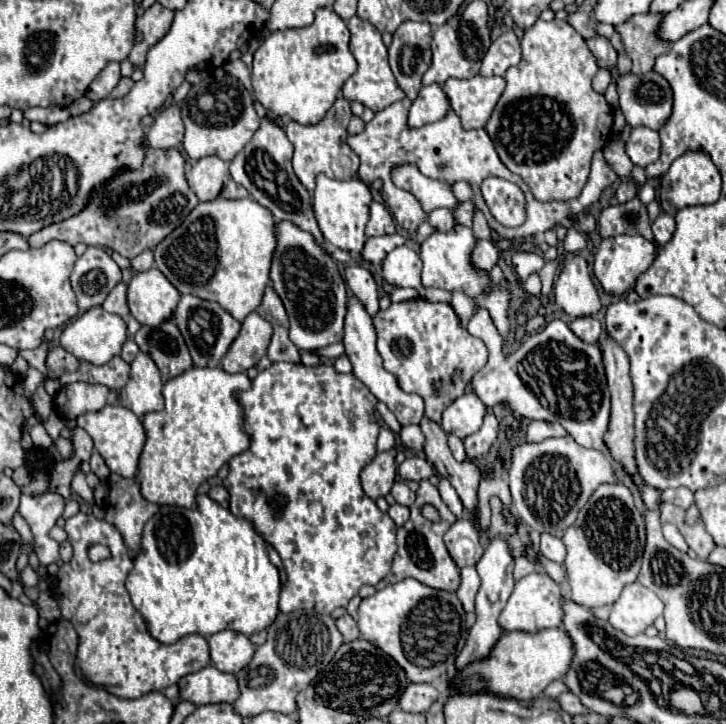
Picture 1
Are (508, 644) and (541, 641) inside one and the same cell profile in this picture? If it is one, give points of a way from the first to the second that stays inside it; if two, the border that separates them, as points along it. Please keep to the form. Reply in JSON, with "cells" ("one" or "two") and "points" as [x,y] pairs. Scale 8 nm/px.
{"cells":"one","points":[[525,639]]}

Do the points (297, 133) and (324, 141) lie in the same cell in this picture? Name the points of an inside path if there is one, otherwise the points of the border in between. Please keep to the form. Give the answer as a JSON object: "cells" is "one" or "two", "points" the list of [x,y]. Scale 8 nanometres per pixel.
{"cells":"one","points":[[311,138]]}

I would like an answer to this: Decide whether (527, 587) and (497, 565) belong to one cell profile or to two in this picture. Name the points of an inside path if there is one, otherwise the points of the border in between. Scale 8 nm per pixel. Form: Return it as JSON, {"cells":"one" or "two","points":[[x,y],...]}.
{"cells":"two","points":[[503,631],[498,624],[498,618],[510,594],[512,594],[515,581]]}

